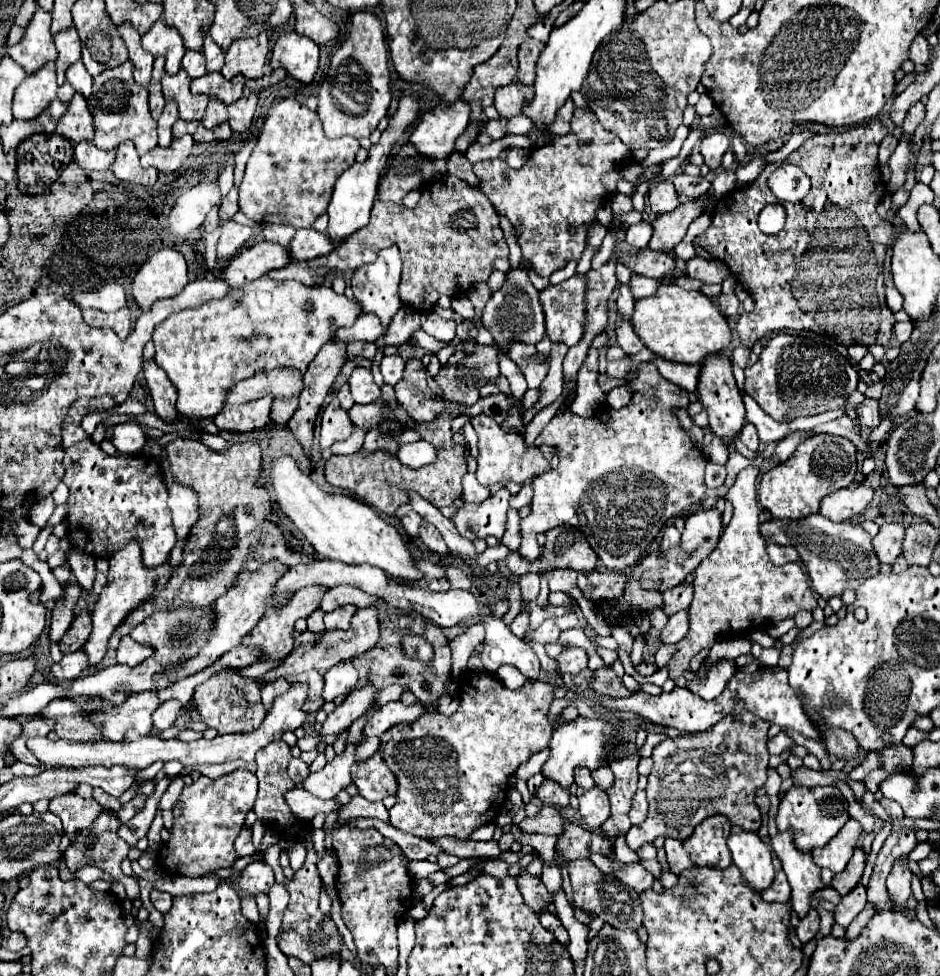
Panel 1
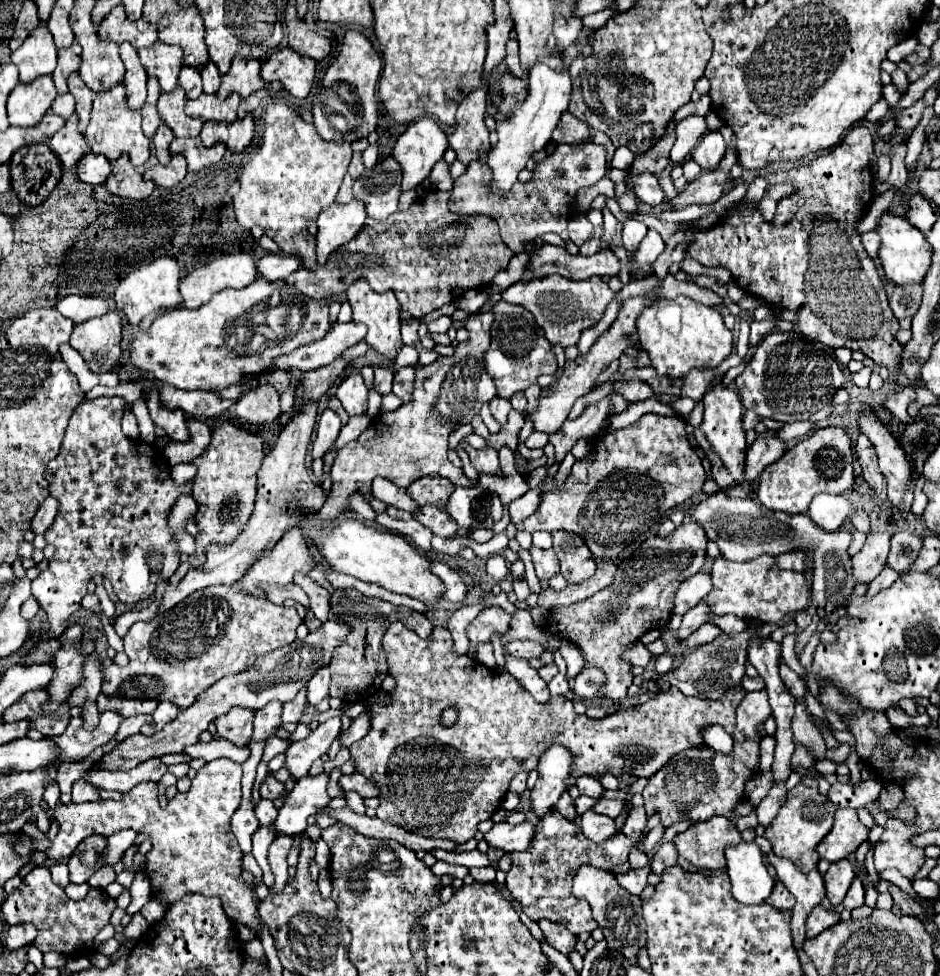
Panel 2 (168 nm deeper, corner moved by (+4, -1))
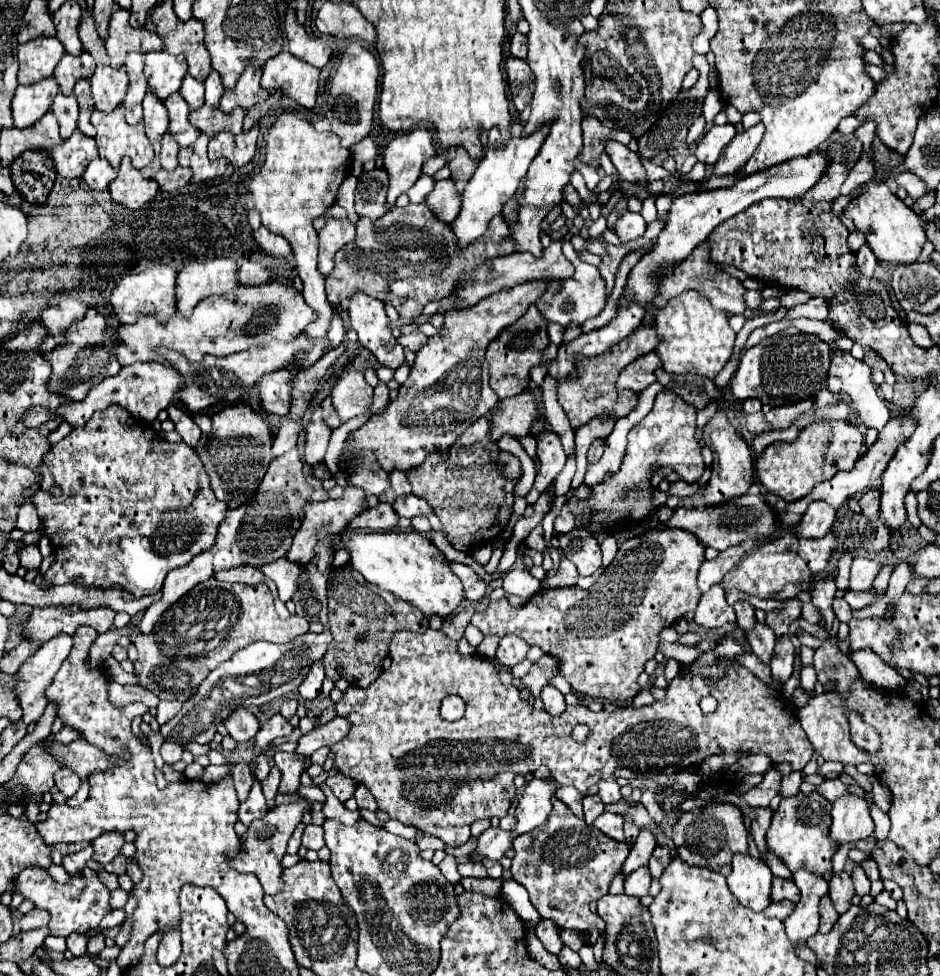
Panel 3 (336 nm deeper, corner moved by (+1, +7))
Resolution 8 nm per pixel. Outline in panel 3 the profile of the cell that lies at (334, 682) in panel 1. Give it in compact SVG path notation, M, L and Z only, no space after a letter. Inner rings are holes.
M322 662L312 664L312 670L308 672L308 676L304 678L304 682L302 682L300 688L298 688L300 696L302 696L304 700L314 700L314 698L320 694L320 690L322 690L324 678L326 678L326 676L324 676L324 666L322 666Z

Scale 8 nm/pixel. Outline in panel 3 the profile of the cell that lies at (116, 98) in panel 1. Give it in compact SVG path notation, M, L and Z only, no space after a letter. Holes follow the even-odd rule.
M122 104L110 112L94 110L90 118L96 128L96 144L102 158L106 158L114 168L118 168L122 156L130 156L136 168L144 168L152 162L154 150L144 132L144 124L128 124L124 120Z

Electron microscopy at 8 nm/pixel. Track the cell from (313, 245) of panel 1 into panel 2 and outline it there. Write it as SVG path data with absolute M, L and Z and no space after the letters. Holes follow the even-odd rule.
M265 254L259 262L259 276L265 278L267 282L275 280L285 280L291 272L299 268L299 262L295 256L277 256L277 254Z

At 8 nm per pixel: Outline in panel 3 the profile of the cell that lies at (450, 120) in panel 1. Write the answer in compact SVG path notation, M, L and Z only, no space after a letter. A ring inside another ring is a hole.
M416 128L400 134L384 148L384 168L390 174L388 204L394 206L396 198L410 190L420 178L422 164L428 158L438 156L432 132L428 128Z

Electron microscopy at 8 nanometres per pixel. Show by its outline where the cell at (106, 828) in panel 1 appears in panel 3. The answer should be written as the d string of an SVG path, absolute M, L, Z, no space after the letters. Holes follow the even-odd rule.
M86 846L84 850L80 850L80 852L76 852L74 856L72 854L68 854L68 856L64 856L64 860L62 860L62 866L70 872L70 874L78 874L84 866L86 866L86 862L92 858L92 854L94 854L94 848L92 846Z

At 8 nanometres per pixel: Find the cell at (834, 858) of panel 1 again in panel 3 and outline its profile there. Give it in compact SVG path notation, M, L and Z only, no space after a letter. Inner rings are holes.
M846 796L842 800L836 800L832 806L832 826L830 826L830 838L838 844L856 842L872 836L874 822L868 814L868 804L860 796Z

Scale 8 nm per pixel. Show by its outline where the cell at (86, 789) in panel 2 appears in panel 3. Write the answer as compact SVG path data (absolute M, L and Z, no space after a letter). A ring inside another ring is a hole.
M60 768L60 772L56 772L56 786L60 788L60 792L64 796L74 796L76 790L80 788L80 776L76 772L72 772L70 768Z

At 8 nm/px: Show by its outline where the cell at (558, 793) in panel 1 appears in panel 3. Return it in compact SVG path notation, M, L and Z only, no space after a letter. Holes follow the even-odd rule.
M566 786L566 788L558 788L556 790L556 798L566 802L566 806L578 816L582 818L582 794L574 788L574 786Z

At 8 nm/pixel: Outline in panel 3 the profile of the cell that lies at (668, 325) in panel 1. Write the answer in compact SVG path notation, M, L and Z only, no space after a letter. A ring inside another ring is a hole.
M686 290L670 300L656 314L654 328L660 336L656 354L668 374L700 374L714 380L732 356L736 332L728 326L728 316L716 310L710 300L696 290Z

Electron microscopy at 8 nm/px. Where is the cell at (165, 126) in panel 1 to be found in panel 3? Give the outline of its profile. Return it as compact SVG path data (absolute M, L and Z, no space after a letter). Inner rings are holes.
M170 132L164 134L162 138L162 150L160 150L160 164L166 170L174 170L178 166L178 153L180 146L174 142Z

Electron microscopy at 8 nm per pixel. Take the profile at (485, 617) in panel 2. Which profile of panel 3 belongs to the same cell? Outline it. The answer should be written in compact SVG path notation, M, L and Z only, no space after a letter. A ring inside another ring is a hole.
M658 528L638 534L626 540L620 548L612 564L598 576L598 580L590 586L590 590L582 588L554 588L540 590L520 608L510 606L506 598L490 602L486 612L476 612L470 618L482 634L516 634L532 646L540 646L544 654L554 654L560 666L560 674L572 684L574 692L582 692L592 698L604 700L630 700L638 694L638 676L644 672L644 664L654 658L656 648L660 644L658 632L666 626L672 626L678 618L682 618L688 610L694 610L700 592L696 586L696 574L700 564L704 562L704 544L688 530L682 528Z

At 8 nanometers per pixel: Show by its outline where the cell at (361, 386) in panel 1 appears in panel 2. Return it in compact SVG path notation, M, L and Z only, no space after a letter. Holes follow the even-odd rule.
M351 374L347 376L339 386L335 396L339 398L339 402L343 404L345 412L349 416L357 416L357 414L365 414L367 410L367 386L363 384L361 374Z

